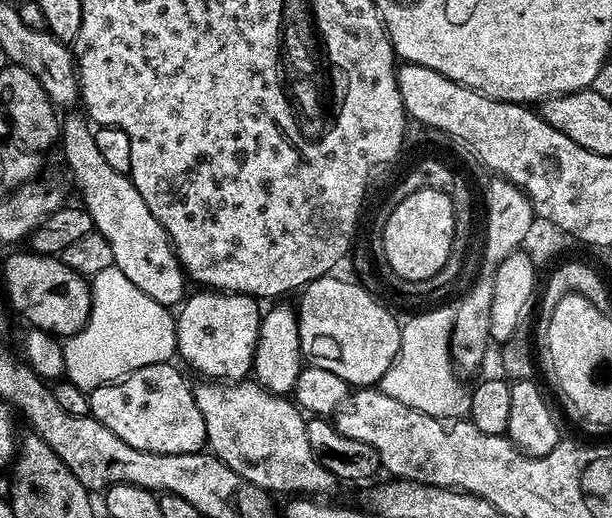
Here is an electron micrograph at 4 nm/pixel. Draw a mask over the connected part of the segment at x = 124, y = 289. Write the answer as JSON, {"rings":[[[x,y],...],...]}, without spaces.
{"rings":[[[114,265],[104,268],[104,272],[90,282],[90,319],[80,332],[69,335],[62,342],[65,377],[89,392],[148,364],[170,362],[178,344],[174,335],[175,321],[175,315],[167,307],[152,300],[152,296],[144,296],[124,272]]]}

